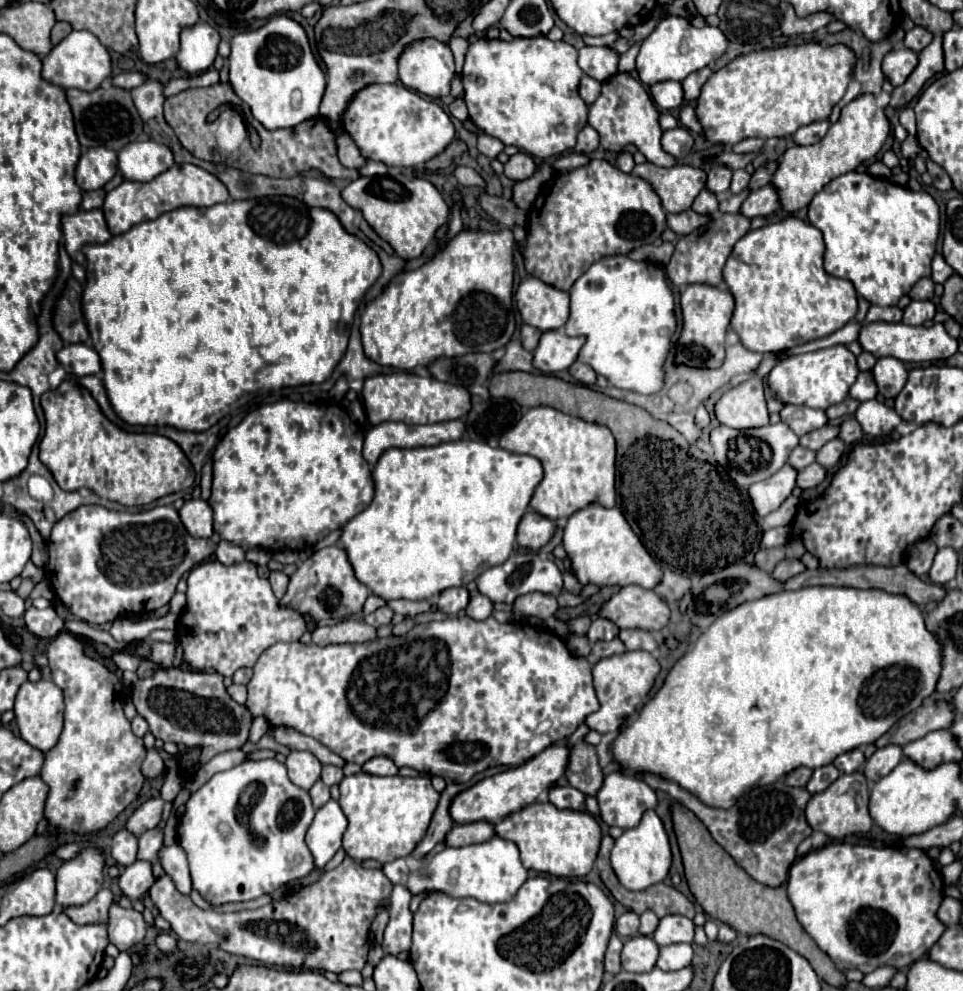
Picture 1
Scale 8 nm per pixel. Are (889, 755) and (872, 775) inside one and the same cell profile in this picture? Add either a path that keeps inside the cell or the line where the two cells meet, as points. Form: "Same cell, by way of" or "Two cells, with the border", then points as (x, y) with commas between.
Same cell, by way of (877, 765)

